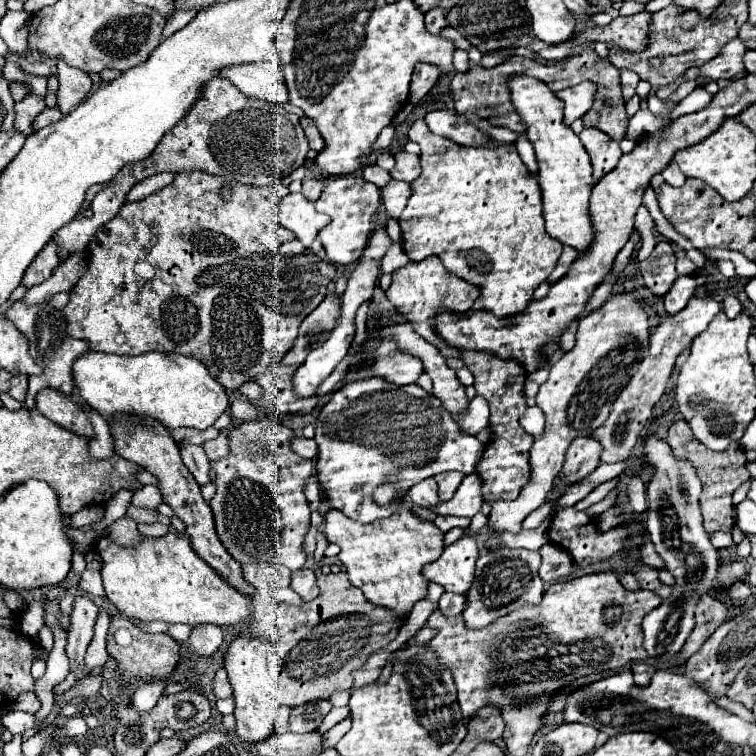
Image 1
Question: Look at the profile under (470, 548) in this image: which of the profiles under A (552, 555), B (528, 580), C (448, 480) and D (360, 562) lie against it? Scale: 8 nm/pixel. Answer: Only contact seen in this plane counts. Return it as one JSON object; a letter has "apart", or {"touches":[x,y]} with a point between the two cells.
{"A":"apart","B":{"touches":[474,573]},"C":"apart","D":{"touches":[431,562]}}

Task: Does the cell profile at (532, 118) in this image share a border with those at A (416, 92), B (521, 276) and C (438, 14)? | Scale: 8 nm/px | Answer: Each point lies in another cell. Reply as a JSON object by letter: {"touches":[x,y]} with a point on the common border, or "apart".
{"A":"apart","B":{"touches":[543,215]},"C":"apart"}

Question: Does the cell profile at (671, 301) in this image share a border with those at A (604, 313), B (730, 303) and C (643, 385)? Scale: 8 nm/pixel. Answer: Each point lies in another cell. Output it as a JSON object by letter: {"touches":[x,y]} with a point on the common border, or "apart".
{"A":"apart","B":"apart","C":{"touches":[682,308]}}

